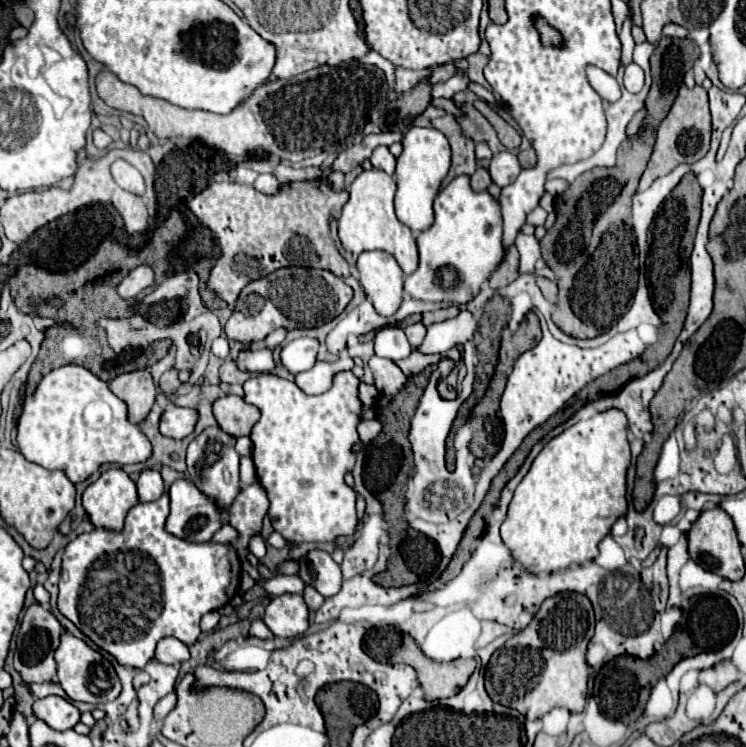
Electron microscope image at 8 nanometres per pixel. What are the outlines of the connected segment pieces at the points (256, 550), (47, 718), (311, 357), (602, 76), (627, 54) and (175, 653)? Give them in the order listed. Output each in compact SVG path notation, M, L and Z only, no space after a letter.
M253 535L249 539L249 551L257 557L257 559L263 559L265 557L265 539L261 535Z
M55 695L37 699L33 705L33 711L39 719L43 719L49 727L53 727L57 731L75 727L81 717L79 709L71 701L67 701L63 697L55 697Z
M313 337L293 339L281 349L281 365L291 375L297 375L297 373L307 371L315 365L317 351L319 351L319 341Z
M589 67L587 77L589 77L589 83L593 85L593 89L595 89L605 101L613 103L613 101L617 101L617 97L621 97L621 89L619 89L615 77L609 75L609 73L605 73L603 69L599 69L599 67Z
M629 17L623 23L619 39L621 39L621 53L623 53L621 61L623 61L623 65L629 65L631 63L631 53L633 53L633 47L635 47L635 41L631 37L631 19Z
M165 637L157 643L157 653L155 659L161 663L169 663L169 665L179 665L183 661L189 659L189 649L185 643L181 643L175 637Z

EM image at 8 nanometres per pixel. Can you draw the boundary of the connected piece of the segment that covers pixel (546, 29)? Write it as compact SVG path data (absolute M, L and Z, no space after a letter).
M537 19L537 27L539 27L539 33L541 33L541 41L543 41L545 45L555 45L555 43L561 43L561 35L559 35L553 27L549 27L545 21Z

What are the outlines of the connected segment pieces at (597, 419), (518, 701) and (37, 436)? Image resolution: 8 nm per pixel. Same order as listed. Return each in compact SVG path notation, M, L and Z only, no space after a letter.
M609 409L605 413L597 413L585 421L579 421L577 425L565 429L559 437L551 439L543 451L537 455L535 459L535 469L533 469L533 485L529 485L529 497L513 497L509 511L507 511L507 519L501 525L501 539L507 545L507 549L511 551L513 559L517 563L521 563L523 567L533 565L537 571L541 573L553 573L553 565L575 565L575 563L585 563L597 557L597 543L611 531L611 525L623 517L627 513L627 485L625 485L625 475L627 475L627 467L631 461L631 451L629 451L629 441L627 441L627 425L625 425L625 415L619 409Z
M557 593L545 599L533 621L493 653L485 675L489 697L495 703L517 709L527 719L543 717L555 707L565 707L571 713L583 711L589 677L585 653L593 629L593 607L585 595Z
M65 365L53 369L43 377L31 397L25 397L23 411L17 421L17 443L23 457L45 469L61 469L71 483L85 481L91 473L99 471L103 463L143 463L151 457L151 443L137 425L127 419L127 405L111 393L109 385L79 365Z

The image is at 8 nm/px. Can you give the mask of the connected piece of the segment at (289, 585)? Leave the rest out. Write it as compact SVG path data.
M275 575L271 579L261 579L259 585L269 595L281 595L281 593L303 593L303 581L297 575Z

